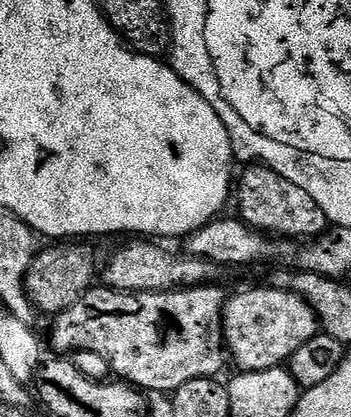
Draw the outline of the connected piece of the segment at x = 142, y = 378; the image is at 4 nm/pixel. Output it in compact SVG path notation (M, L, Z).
M96 285L87 291L78 305L70 305L70 309L51 320L52 347L56 350L53 352L99 353L112 366L112 375L123 382L144 393L171 393L186 385L186 381L215 379L224 366L229 366L222 318L225 302L226 294L220 285L181 287L178 291L114 291L110 287Z

